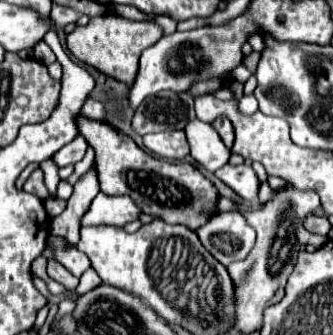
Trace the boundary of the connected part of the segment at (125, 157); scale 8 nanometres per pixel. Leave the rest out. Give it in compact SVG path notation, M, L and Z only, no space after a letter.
M78 117L78 131L96 151L94 163L98 171L100 191L104 195L128 195L134 203L138 203L142 213L154 215L172 225L186 225L190 231L200 229L208 219L218 215L218 189L200 173L196 165L156 159L140 149L128 135L102 121Z

